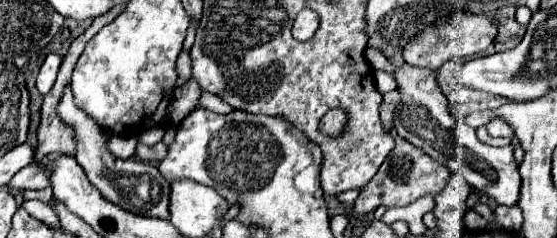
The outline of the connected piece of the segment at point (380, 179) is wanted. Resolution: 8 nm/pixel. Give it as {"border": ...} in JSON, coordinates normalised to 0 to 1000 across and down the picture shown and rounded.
{"border":[[[700,382],[700,391],[689,399],[689,416],[682,433],[682,508],[686,508],[686,534],[707,576],[711,618],[693,660],[693,702],[682,702],[679,727],[668,744],[668,761],[657,769],[657,786],[650,786],[650,803],[646,803],[646,819],[643,819],[639,853],[636,853],[636,878],[632,878],[632,912],[639,912],[639,920],[654,920],[657,895],[671,887],[679,861],[715,870],[715,861],[736,861],[750,828],[758,828],[765,811],[786,819],[794,803],[794,786],[808,761],[804,702],[797,702],[786,676],[772,668],[761,634],[754,634],[740,601],[729,601],[729,584],[722,584],[722,576],[711,567],[711,550],[707,550],[704,433],[715,433],[715,424],[718,424],[718,391],[715,382]]]}

